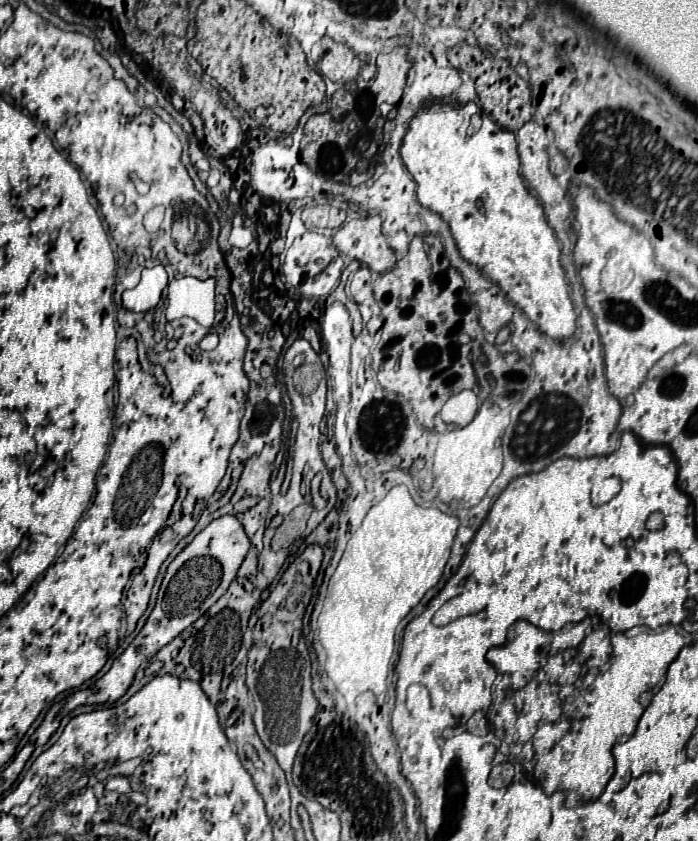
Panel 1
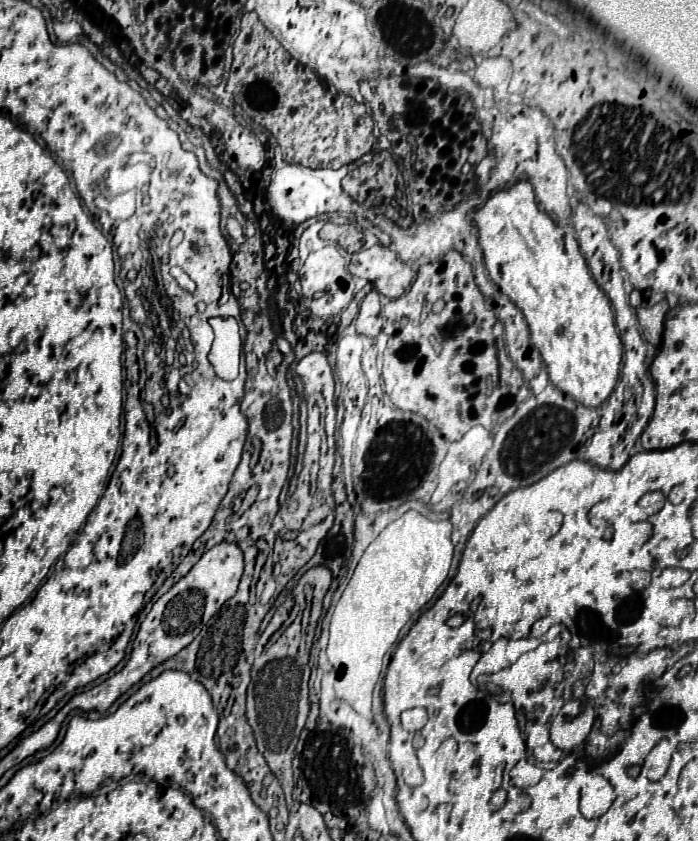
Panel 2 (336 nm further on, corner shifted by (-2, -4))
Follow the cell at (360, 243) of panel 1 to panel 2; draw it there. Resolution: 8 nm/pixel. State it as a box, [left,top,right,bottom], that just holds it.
[348,246,416,300]

